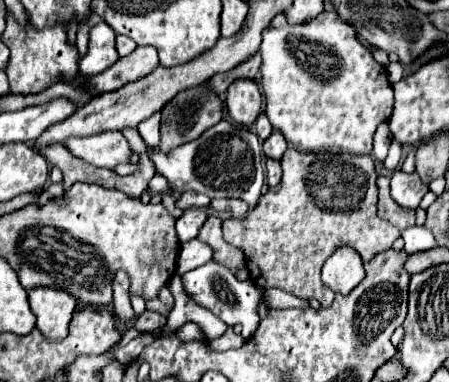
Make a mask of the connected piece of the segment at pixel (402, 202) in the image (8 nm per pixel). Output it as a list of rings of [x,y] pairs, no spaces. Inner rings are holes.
[[[395,170],[391,176],[391,198],[403,208],[417,208],[421,198],[429,192],[429,184],[421,182],[419,174],[405,174],[403,170]]]

